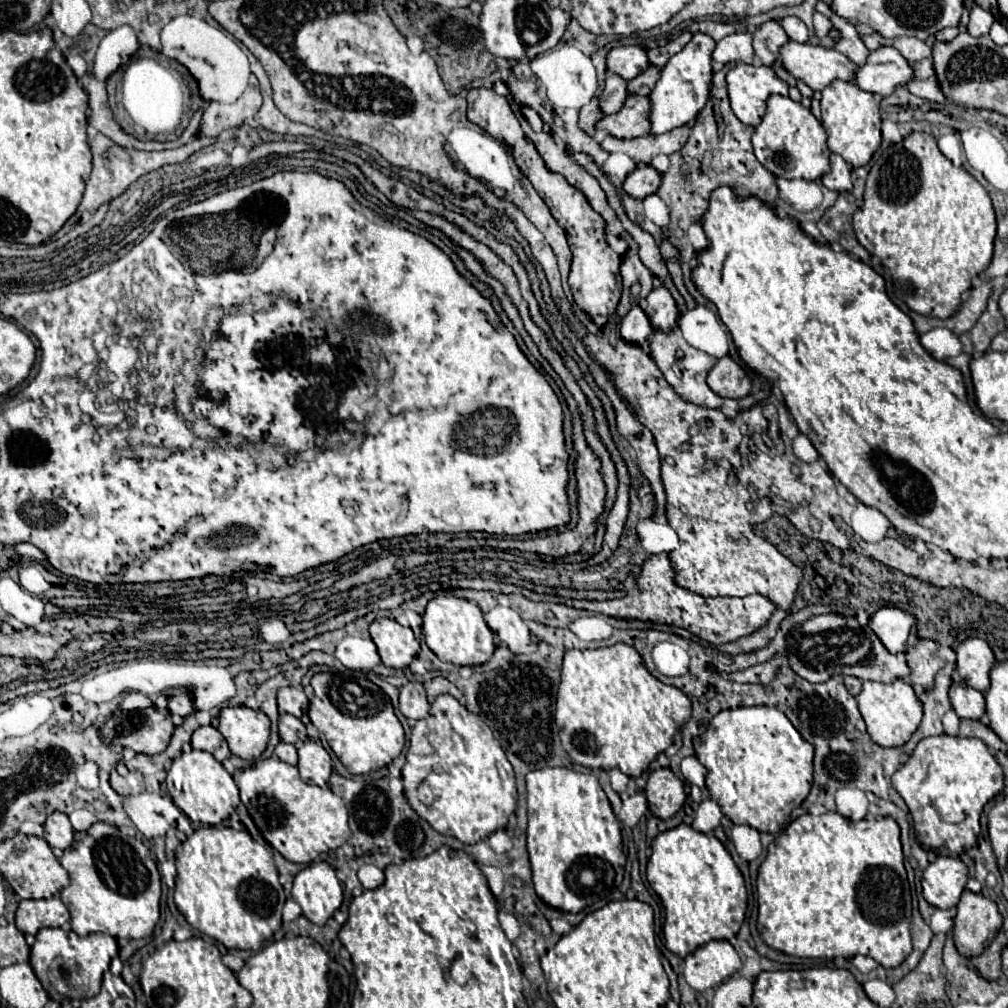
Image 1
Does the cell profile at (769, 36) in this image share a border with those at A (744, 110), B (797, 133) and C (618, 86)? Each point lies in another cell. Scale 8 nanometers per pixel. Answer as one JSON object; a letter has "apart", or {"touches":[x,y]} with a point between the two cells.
{"A":{"touches":[763,64]},"B":"apart","C":"apart"}

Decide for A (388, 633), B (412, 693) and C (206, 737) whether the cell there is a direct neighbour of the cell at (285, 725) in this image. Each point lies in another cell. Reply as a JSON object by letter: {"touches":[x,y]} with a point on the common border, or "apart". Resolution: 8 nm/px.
{"A":"apart","B":"apart","C":"apart"}

